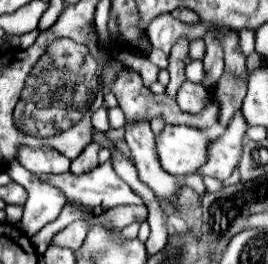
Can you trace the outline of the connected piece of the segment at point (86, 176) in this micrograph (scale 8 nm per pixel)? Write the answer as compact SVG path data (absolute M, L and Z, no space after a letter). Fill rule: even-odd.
M106 161L98 167L94 167L92 171L86 171L82 175L74 175L74 173L60 173L60 175L38 175L40 181L60 189L66 197L66 201L78 201L80 205L92 207L92 209L112 209L116 205L142 205L142 199L116 175L112 161Z

